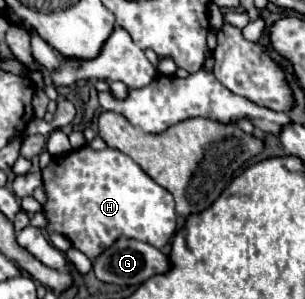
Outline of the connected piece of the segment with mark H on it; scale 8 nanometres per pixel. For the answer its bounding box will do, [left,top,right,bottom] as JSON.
[42,145,176,259]

